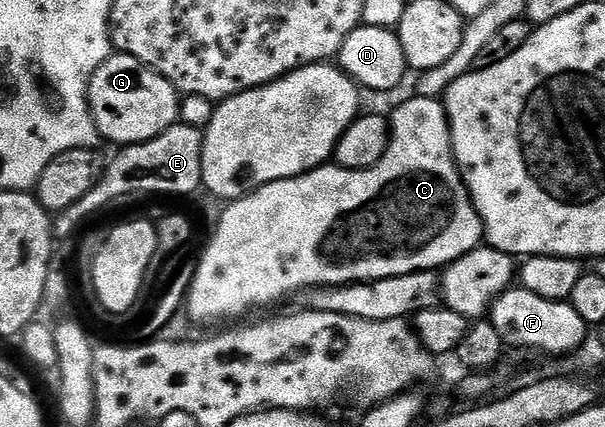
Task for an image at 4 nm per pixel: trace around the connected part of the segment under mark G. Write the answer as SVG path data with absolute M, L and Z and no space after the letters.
M112 54L96 70L96 74L90 80L90 113L94 119L94 125L98 128L99 137L103 141L111 140L114 146L128 144L142 144L145 140L156 138L164 130L168 130L174 124L179 123L178 105L180 93L164 77L154 72L147 64L142 64L136 58Z

